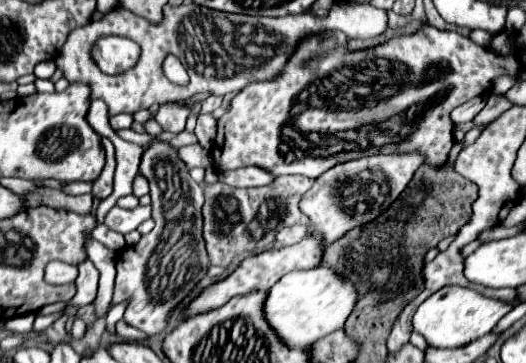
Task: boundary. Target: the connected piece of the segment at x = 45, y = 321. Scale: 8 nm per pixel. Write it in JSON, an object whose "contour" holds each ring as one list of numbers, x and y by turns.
{"contour":[[57,312,57,314,49,314,49,316,35,316,35,322,33,322,33,332,41,332,41,330,45,330,47,326,51,326,57,318,61,316,61,312]]}

